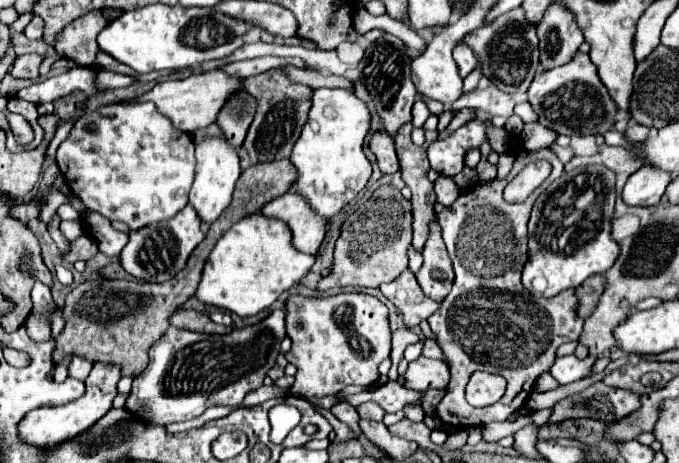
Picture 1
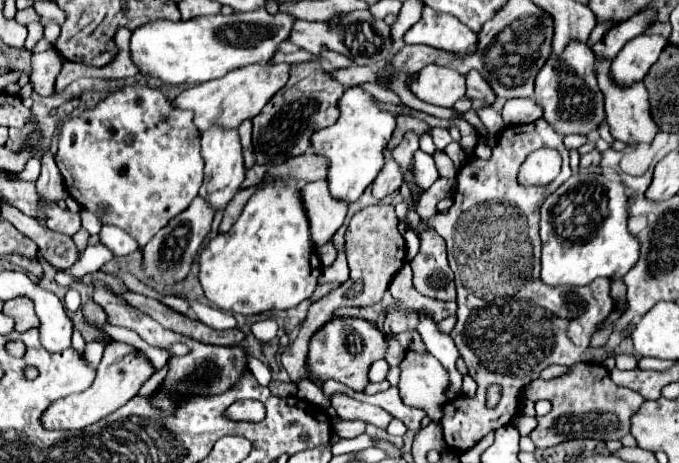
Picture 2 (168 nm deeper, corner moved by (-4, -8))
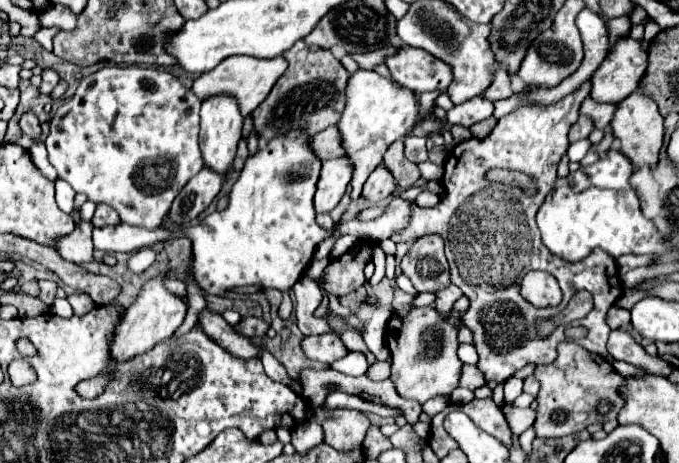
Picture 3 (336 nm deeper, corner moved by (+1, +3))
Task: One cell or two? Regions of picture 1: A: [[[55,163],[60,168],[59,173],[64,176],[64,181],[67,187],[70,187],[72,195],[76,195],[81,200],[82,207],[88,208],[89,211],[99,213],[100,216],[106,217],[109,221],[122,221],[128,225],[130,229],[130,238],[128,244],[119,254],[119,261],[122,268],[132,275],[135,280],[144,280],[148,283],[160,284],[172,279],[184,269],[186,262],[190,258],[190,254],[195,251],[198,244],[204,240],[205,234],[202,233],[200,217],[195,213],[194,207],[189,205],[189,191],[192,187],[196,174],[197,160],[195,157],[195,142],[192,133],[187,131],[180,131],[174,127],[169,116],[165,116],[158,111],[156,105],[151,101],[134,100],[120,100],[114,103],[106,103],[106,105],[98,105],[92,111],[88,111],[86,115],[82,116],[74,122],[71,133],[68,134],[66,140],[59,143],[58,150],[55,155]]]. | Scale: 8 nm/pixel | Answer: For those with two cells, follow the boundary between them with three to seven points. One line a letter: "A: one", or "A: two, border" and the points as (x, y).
A: two, border (188, 204), (169, 218), (146, 224), (130, 232)

